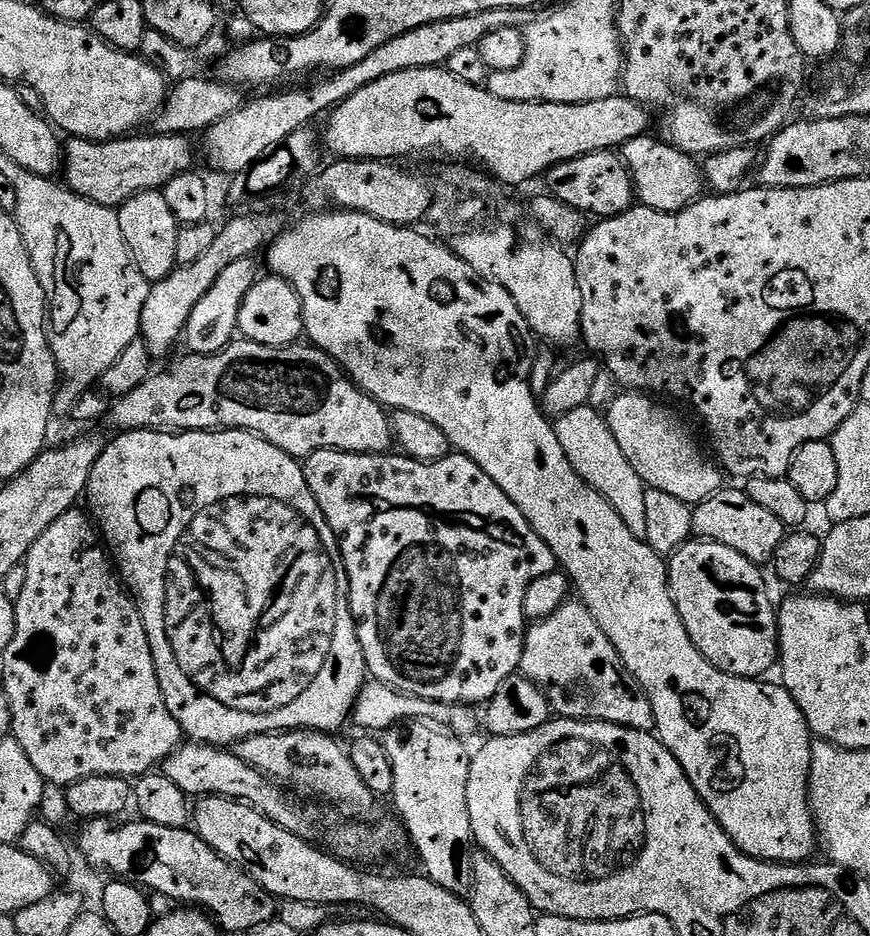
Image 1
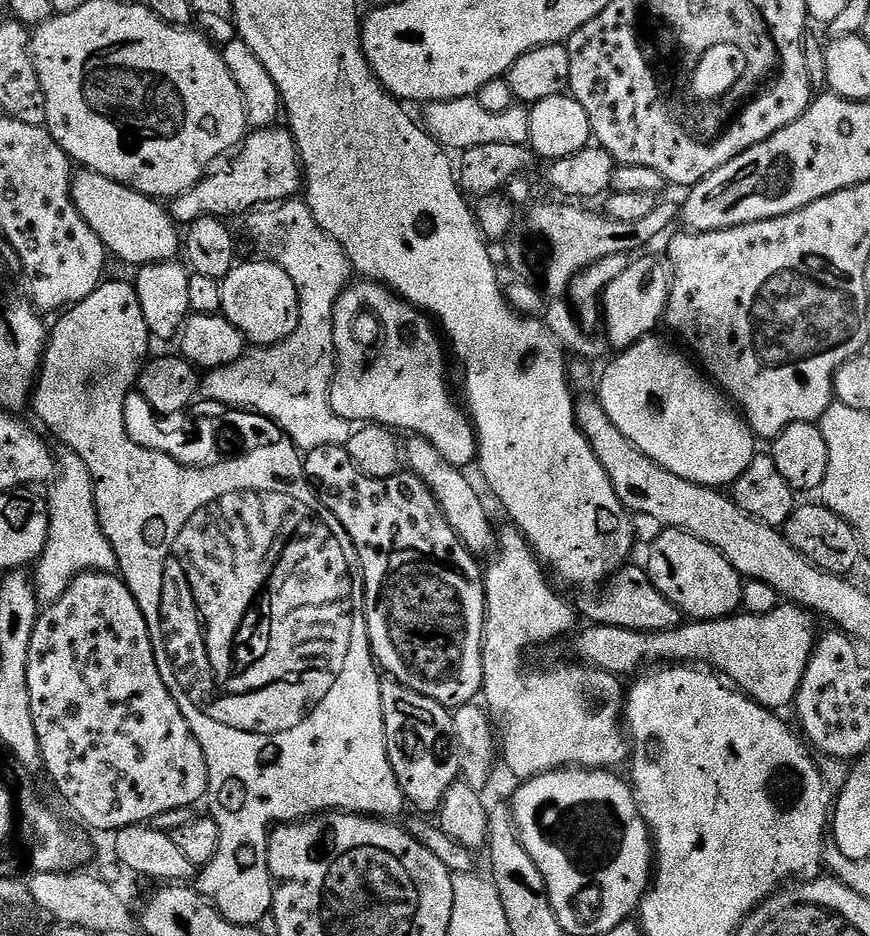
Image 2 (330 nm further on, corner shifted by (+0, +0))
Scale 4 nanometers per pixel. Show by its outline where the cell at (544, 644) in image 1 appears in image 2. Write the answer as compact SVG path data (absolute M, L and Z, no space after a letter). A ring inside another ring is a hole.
M508 522L505 523L505 525L505 528L502 529L501 532L498 532L498 547L491 557L491 559L493 558L492 565L490 565L489 568L487 565L486 571L484 572L484 649L482 650L482 674L484 675L482 700L486 705L487 711L491 713L499 723L500 720L504 723L504 736L502 732L503 767L505 764L505 766L517 776L517 781L523 782L531 780L533 776L543 776L546 772L563 770L569 766L579 766L584 770L608 770L616 766L612 764L620 764L623 760L625 763L630 756L630 744L626 739L625 725L622 723L626 703L626 688L625 685L620 685L623 683L621 683L617 677L613 676L611 672L603 672L602 669L593 668L591 666L581 666L579 663L576 663L577 665L564 664L561 668L536 668L533 672L523 672L523 670L520 669L524 664L524 651L526 651L527 648L536 648L539 644L548 644L551 640L556 640L559 636L566 635L567 632L571 630L572 623L575 622L577 613L574 611L574 608L574 613L572 613L571 606L548 585L549 577L542 571L542 565L540 561L536 559L535 552L529 548L528 541L524 539L524 535L516 529L515 524Z

